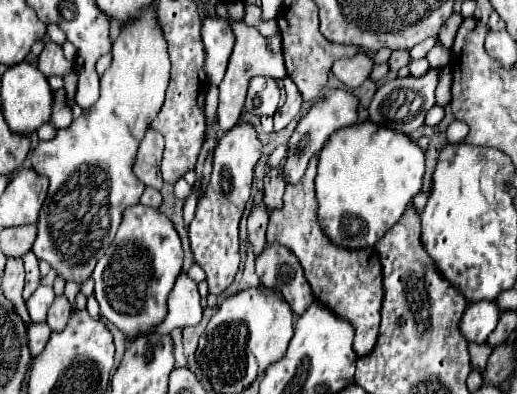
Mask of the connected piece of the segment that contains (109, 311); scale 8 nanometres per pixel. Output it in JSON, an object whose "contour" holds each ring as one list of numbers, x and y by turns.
{"contour":[[143,205,129,207,113,245,93,271,95,299,101,305,101,315,117,325,129,341,149,333,167,317,167,295,175,285,181,263,181,239,173,223,161,211,145,209]]}

